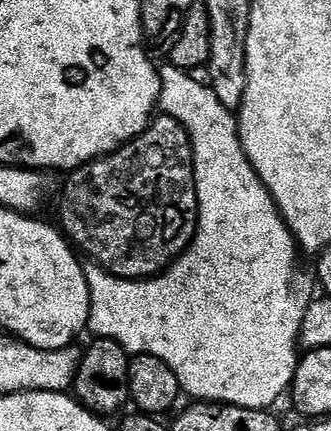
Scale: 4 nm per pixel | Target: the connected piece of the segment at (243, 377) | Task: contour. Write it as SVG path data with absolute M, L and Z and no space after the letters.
M172 64L162 65L159 70L161 76L161 101L160 109L164 117L179 120L179 124L189 133L189 141L195 151L193 156L193 183L197 193L197 231L193 234L193 241L168 270L154 274L152 278L117 278L99 265L89 264L85 266L85 279L89 289L91 308L89 309L88 333L97 338L115 340L130 355L150 354L159 356L171 372L179 380L182 391L190 394L190 399L200 400L205 404L224 404L226 406L238 406L244 410L269 410L280 400L286 397L287 391L293 385L293 377L297 371L299 361L299 339L301 336L301 322L305 319L305 310L311 301L311 295L305 291L303 283L297 279L297 254L299 247L294 239L291 227L286 224L275 200L269 195L269 189L261 183L252 163L241 143L241 136L237 133L237 119L215 96L215 92L204 81L196 82L192 73L179 69Z

